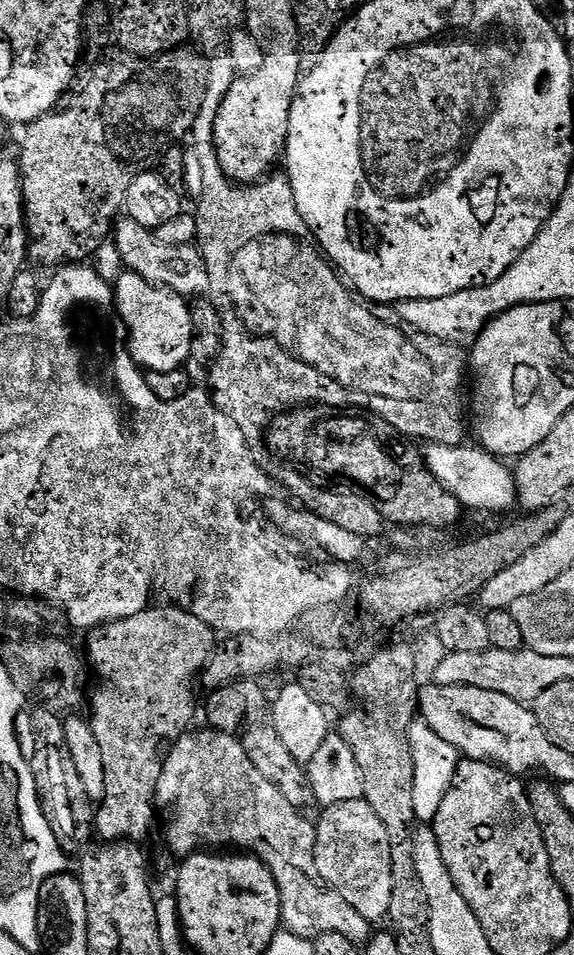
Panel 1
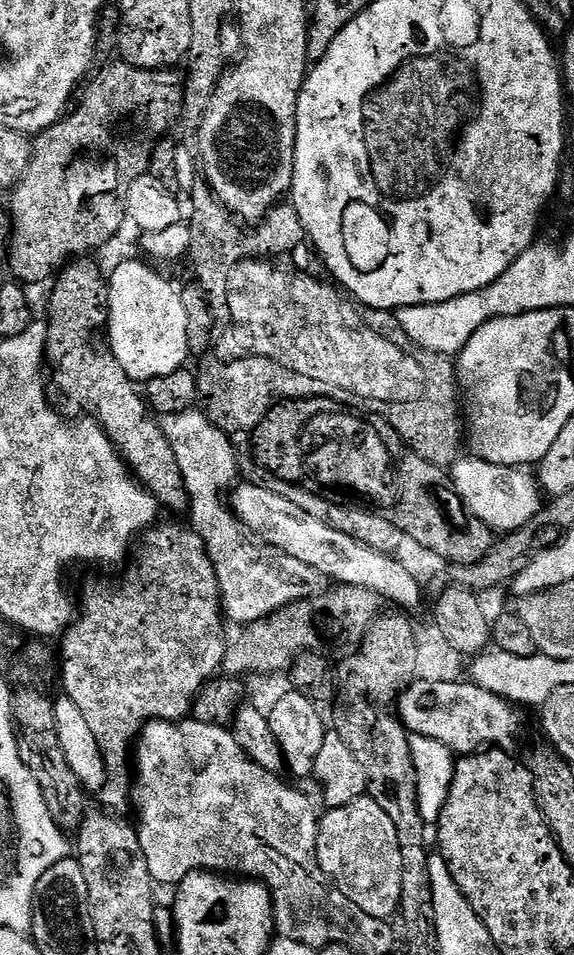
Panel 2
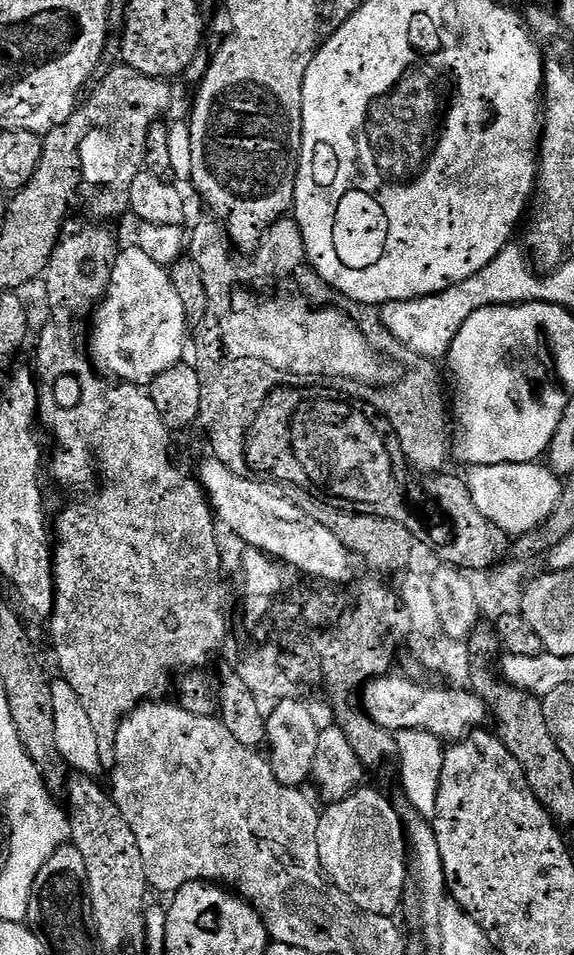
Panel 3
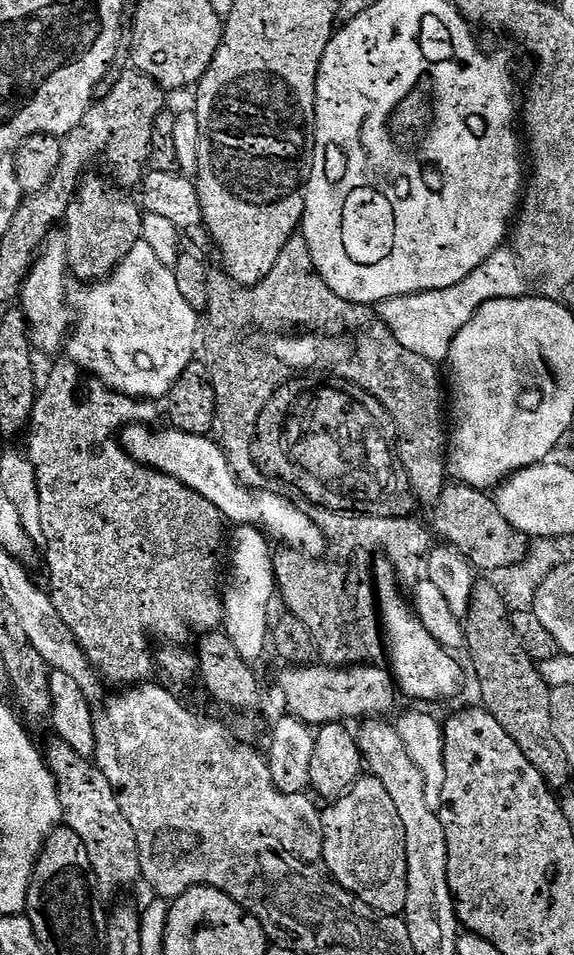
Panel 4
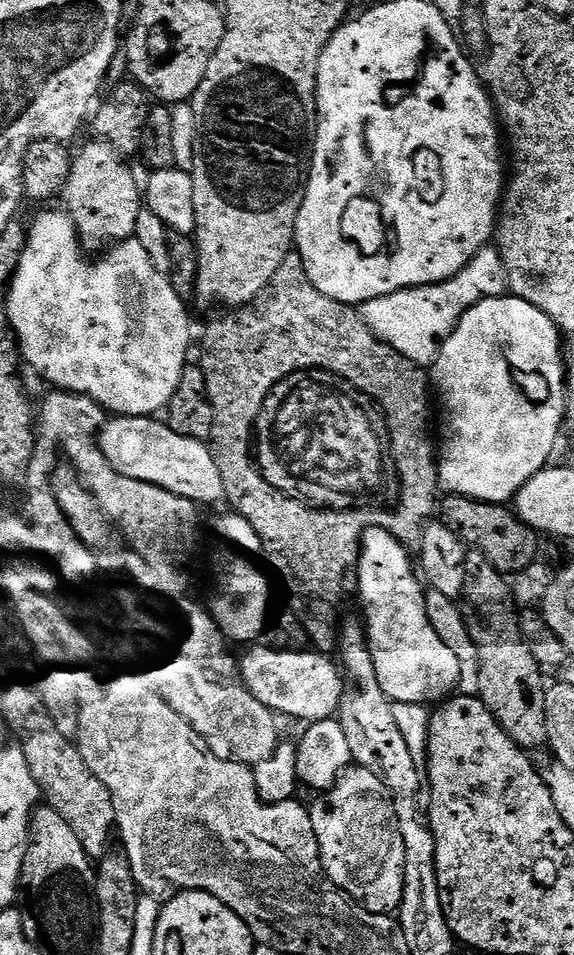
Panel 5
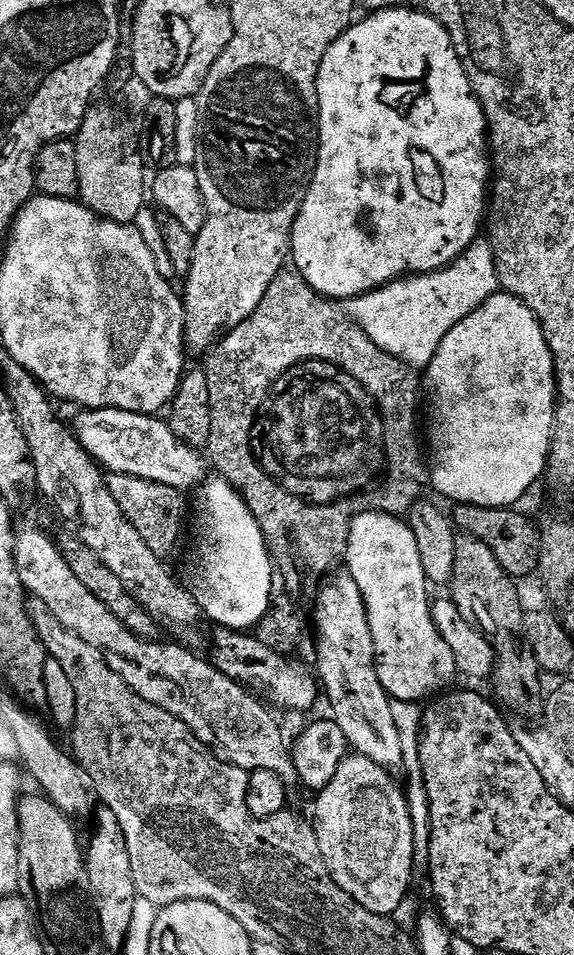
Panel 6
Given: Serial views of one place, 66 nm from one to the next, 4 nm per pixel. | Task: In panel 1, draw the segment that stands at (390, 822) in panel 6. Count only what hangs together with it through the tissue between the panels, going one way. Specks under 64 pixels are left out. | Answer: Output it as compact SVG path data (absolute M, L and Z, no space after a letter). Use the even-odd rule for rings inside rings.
M363 800L338 802L321 811L316 826L316 865L318 874L331 888L336 889L362 918L369 922L384 920L390 910L391 873L390 834L381 818Z

